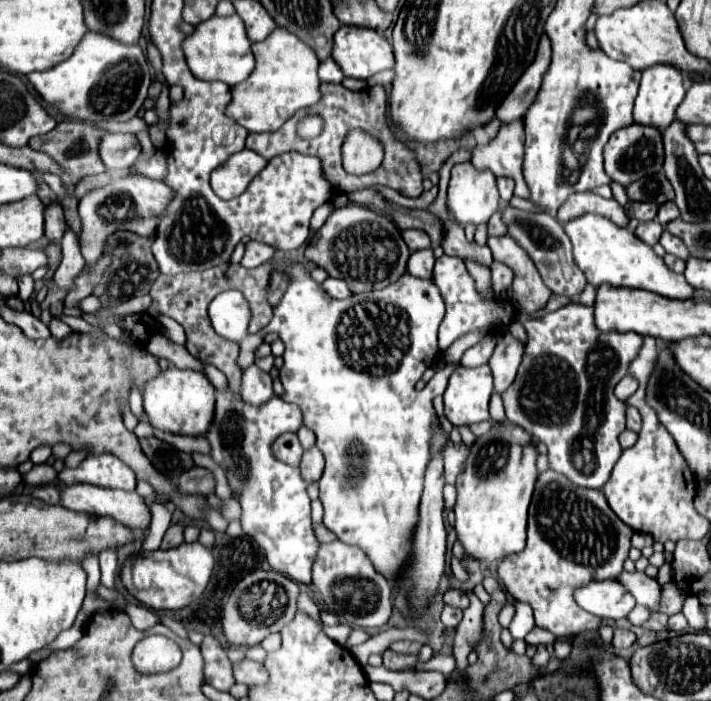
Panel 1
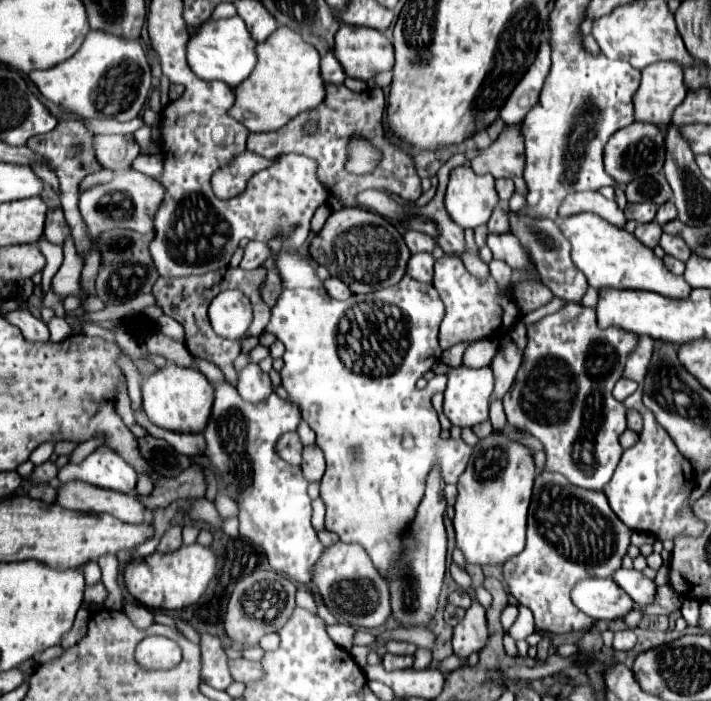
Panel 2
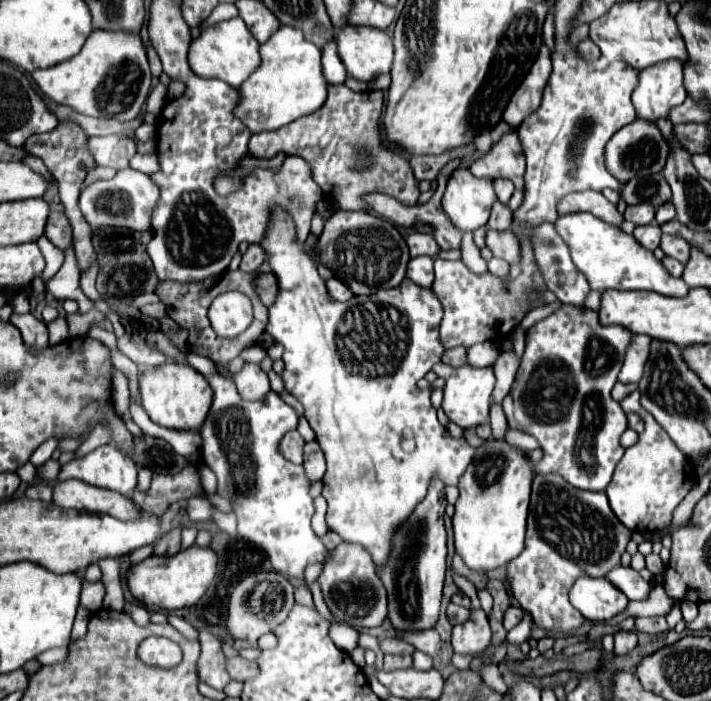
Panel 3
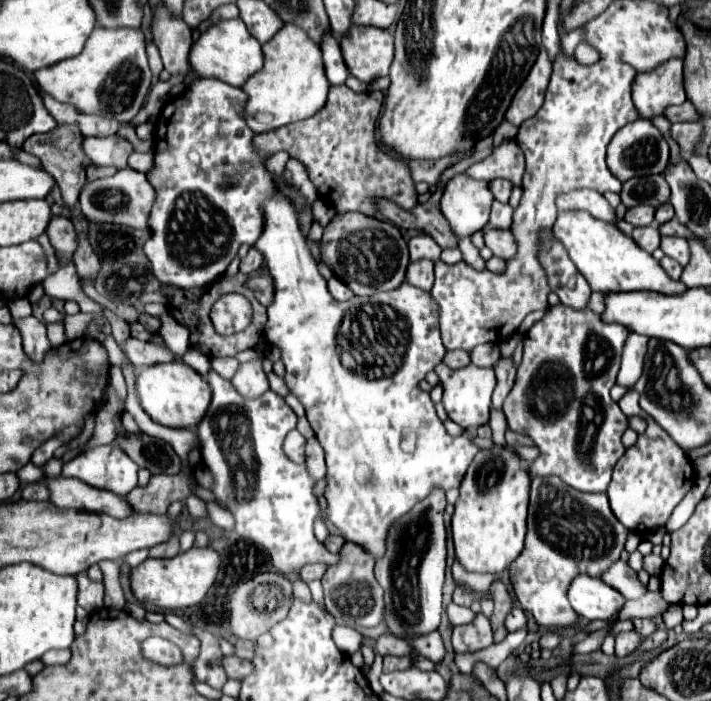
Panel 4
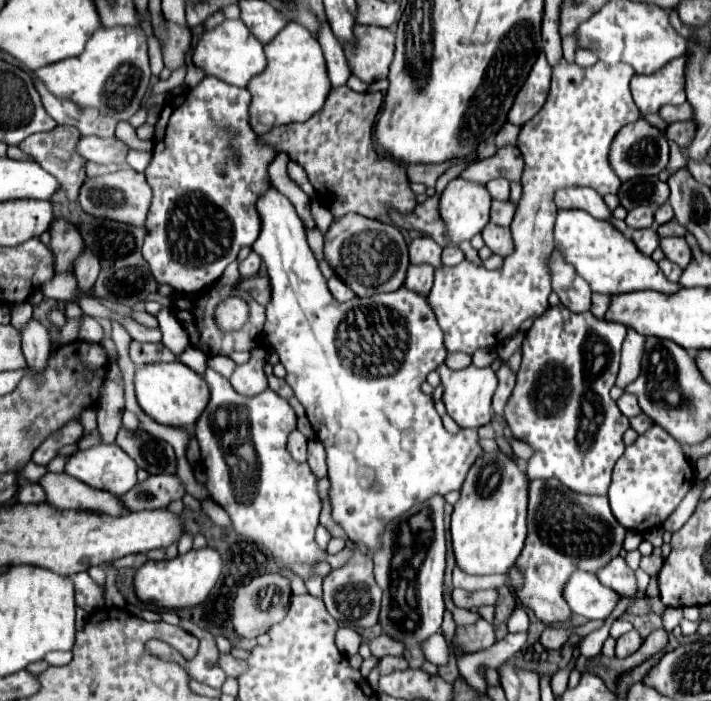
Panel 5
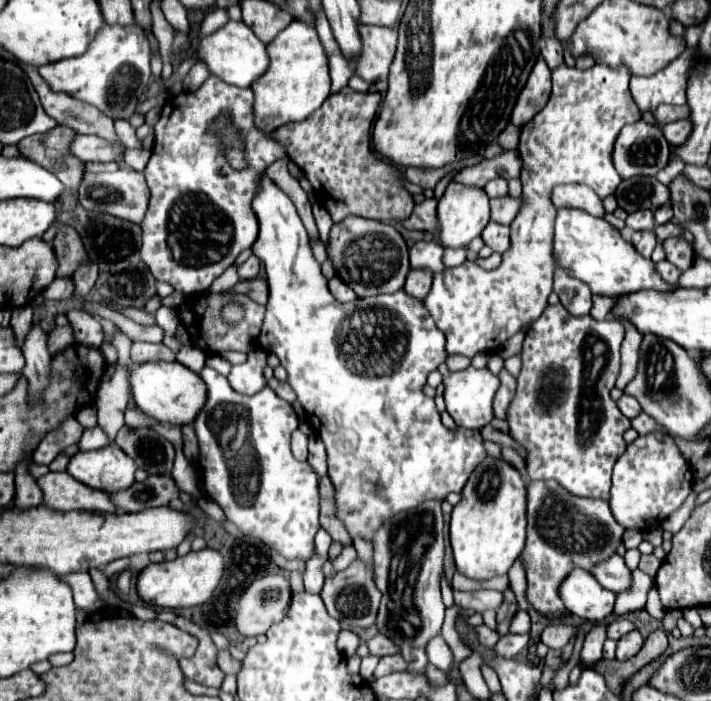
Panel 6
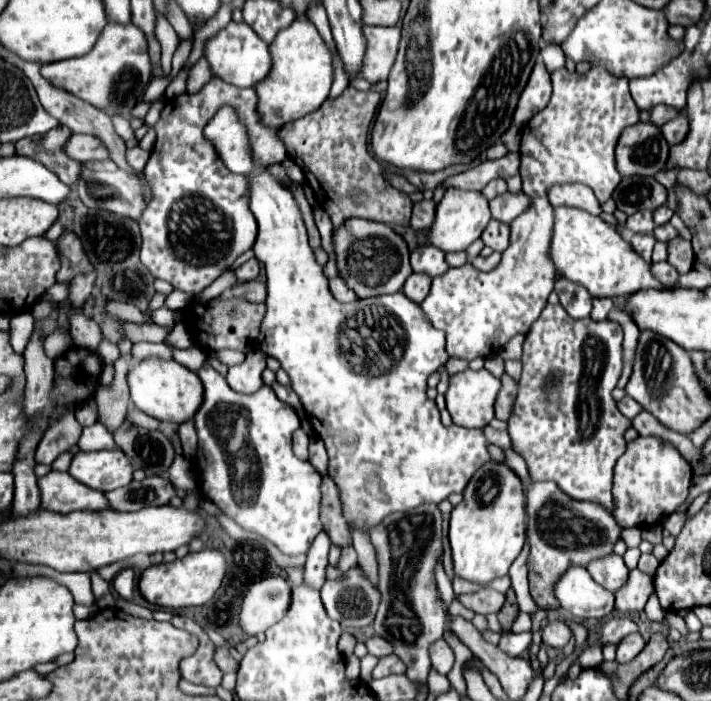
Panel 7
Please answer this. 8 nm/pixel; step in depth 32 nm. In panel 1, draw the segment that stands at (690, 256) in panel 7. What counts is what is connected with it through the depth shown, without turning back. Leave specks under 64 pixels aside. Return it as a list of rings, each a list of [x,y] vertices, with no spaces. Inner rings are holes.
[[[662,232],[662,238],[660,238],[660,244],[662,248],[668,252],[668,254],[674,254],[676,258],[682,258],[682,260],[688,260],[688,248],[684,246],[684,242],[676,236],[672,236],[670,232]]]

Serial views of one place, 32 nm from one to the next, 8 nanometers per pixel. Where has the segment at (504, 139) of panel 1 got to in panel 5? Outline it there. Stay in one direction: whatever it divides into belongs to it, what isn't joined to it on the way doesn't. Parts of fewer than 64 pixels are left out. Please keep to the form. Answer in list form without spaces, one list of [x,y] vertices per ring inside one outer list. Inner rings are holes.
[[[506,146],[506,148],[500,148],[492,158],[486,158],[468,166],[460,174],[460,178],[476,184],[486,184],[500,176],[506,180],[520,180],[522,168],[524,168],[524,160],[520,150]]]

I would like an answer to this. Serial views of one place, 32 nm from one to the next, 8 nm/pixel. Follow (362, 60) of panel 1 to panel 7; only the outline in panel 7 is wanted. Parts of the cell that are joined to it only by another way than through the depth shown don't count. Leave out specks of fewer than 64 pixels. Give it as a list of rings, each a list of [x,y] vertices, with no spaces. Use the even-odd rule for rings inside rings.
[[[364,26],[364,36],[368,40],[368,48],[360,74],[362,78],[376,84],[386,80],[392,70],[400,46],[400,26]]]

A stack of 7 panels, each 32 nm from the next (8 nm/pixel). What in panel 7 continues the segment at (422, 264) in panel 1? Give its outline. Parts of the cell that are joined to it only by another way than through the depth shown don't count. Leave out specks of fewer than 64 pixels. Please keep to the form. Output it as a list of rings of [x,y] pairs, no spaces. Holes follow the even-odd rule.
[[[412,274],[406,282],[404,282],[404,288],[402,292],[416,304],[420,304],[426,296],[428,296],[428,290],[430,290],[430,278],[426,274]]]

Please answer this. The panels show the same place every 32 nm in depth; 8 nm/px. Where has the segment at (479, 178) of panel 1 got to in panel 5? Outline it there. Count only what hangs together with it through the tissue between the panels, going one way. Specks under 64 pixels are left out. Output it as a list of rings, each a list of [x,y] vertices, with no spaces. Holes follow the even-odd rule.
[[[454,178],[446,186],[444,194],[440,196],[440,218],[442,218],[444,228],[446,228],[446,240],[452,246],[458,246],[464,240],[472,240],[476,234],[482,232],[482,228],[490,220],[490,200],[492,198],[482,184],[474,184],[474,182],[466,182],[462,178]]]

